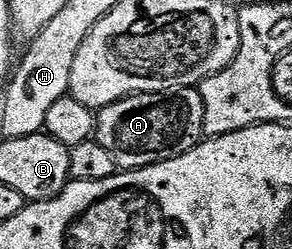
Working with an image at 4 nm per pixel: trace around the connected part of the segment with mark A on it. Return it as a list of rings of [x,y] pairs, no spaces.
[[[197,88],[180,89],[169,93],[133,93],[131,97],[122,97],[108,107],[97,110],[94,137],[112,155],[119,170],[143,169],[168,159],[176,159],[192,151],[203,140],[204,103]]]

